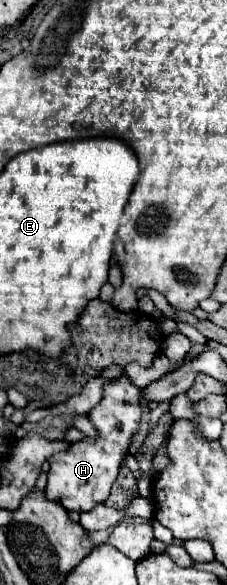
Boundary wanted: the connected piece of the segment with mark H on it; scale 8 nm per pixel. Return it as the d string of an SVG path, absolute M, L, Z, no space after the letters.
M116 378L104 388L104 398L88 414L90 422L100 432L98 438L84 438L68 448L68 452L58 452L48 458L48 486L44 496L52 502L62 504L66 510L88 512L98 504L104 504L110 496L110 488L118 476L120 464L128 452L128 444L140 424L140 388L128 382L128 378Z

